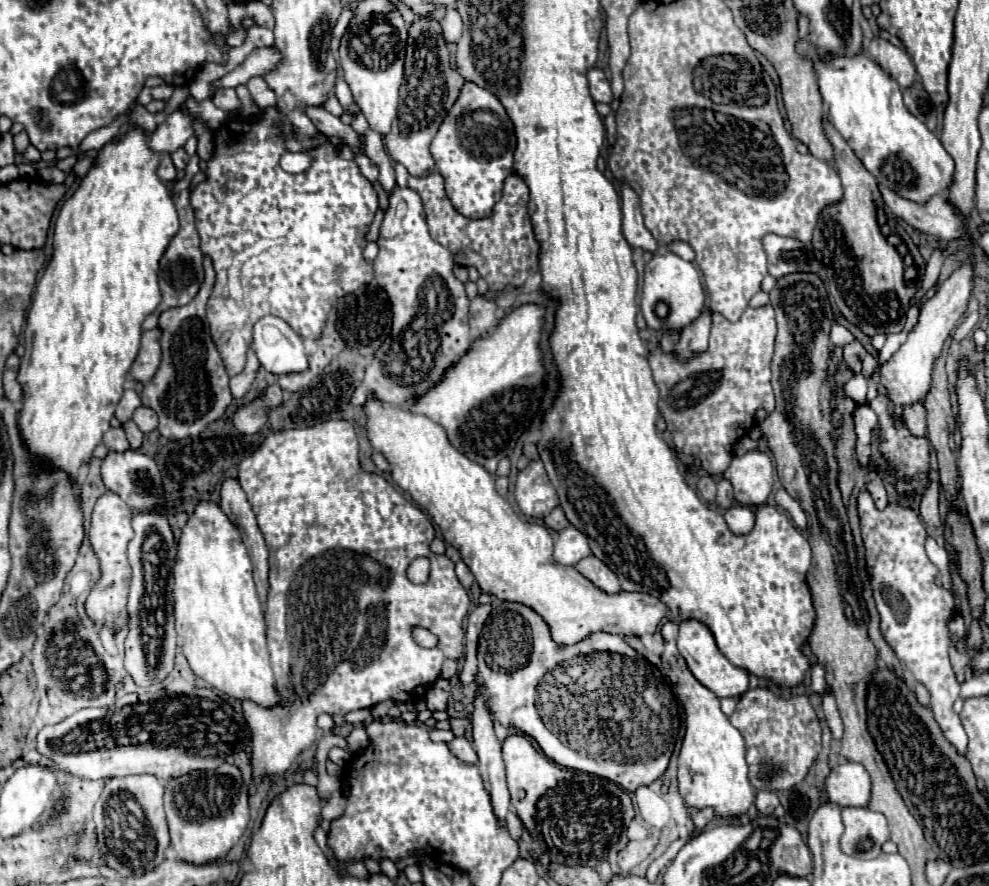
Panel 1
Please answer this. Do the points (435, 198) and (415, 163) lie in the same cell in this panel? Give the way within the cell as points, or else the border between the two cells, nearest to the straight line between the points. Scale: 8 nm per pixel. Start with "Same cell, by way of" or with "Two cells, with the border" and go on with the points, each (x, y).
Two cells, with the border (394, 164), (402, 164), (411, 176), (416, 176), (417, 178), (424, 178), (436, 171)

